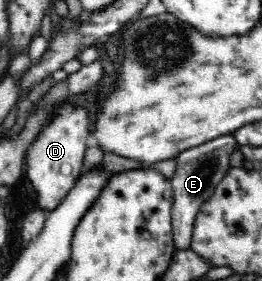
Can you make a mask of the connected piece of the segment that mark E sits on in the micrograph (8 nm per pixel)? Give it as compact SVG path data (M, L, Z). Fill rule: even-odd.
M230 133L218 136L218 138L209 140L200 146L189 148L177 156L175 171L169 179L173 198L171 212L172 238L177 251L191 249L196 216L198 216L198 212L201 212L202 206L214 196L216 188L220 186L220 181L233 167L231 156L234 151L240 150L240 146L233 133Z

